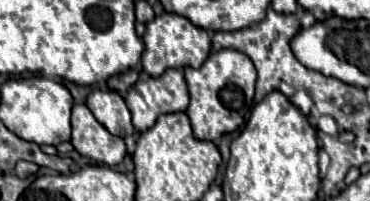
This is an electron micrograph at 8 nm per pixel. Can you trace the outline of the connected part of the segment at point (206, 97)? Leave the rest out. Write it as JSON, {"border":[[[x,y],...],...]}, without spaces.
{"border":[[[235,49],[215,51],[199,69],[185,67],[183,73],[191,95],[187,115],[197,139],[215,141],[217,137],[235,131],[249,117],[255,91],[255,67],[247,55]]]}

